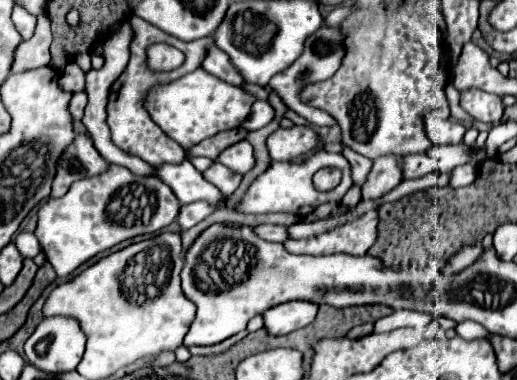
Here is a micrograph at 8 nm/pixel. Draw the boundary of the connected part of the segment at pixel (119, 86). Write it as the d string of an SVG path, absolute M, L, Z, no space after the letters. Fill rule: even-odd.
M130 16L130 24L134 28L134 40L130 44L130 52L132 52L130 62L128 62L126 70L112 84L110 98L108 98L108 126L110 126L110 132L112 132L112 140L118 148L140 156L142 160L146 160L154 166L156 164L180 164L180 160L186 160L184 148L180 148L180 144L172 142L170 138L166 138L162 134L162 130L148 116L148 110L144 108L144 100L146 100L146 96L152 88L156 88L160 84L168 84L172 80L178 80L180 76L200 68L200 64L206 56L206 48L214 44L214 38L200 38L200 40L192 40L192 42L182 42L182 40L176 40L174 36L168 36L166 32L160 32L160 28L156 28L154 24L146 24L146 20L140 20L138 16ZM154 42L166 42L166 44L182 50L186 54L184 66L180 66L178 70L172 70L172 72L158 72L158 74L148 72L148 68L146 68L146 48Z

